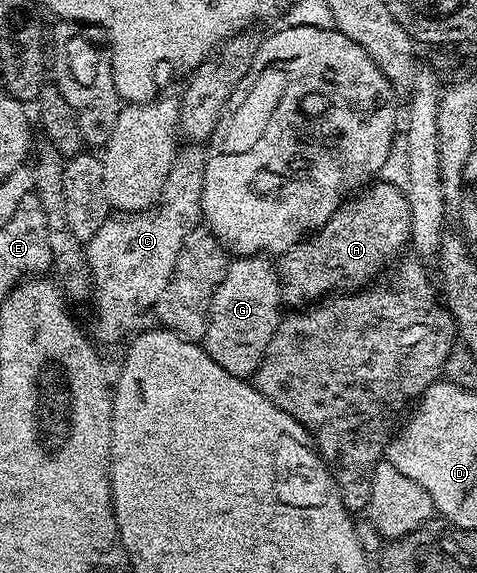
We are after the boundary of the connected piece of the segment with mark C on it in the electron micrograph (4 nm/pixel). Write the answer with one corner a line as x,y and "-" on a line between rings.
187,144
174,160
172,171
168,171
166,190
153,209
111,216
85,242
88,267
92,267
94,280
93,336
99,342
102,340
106,345
114,345
121,337
129,338
139,328
137,325
141,323
142,316
153,310
160,295
164,295
164,287
168,287
170,276
174,274
176,259
184,247
184,239
188,239
188,231
195,229
203,220
206,155
207,150
201,144

